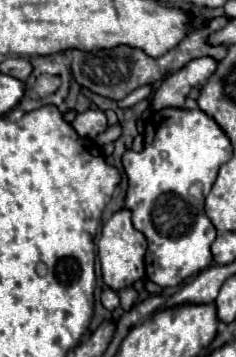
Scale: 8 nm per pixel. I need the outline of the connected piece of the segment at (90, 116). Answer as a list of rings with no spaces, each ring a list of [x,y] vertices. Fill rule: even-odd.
[[[88,110],[88,112],[78,114],[74,118],[72,126],[80,136],[96,138],[98,134],[102,134],[108,128],[108,122],[106,122],[106,116],[102,110]]]

